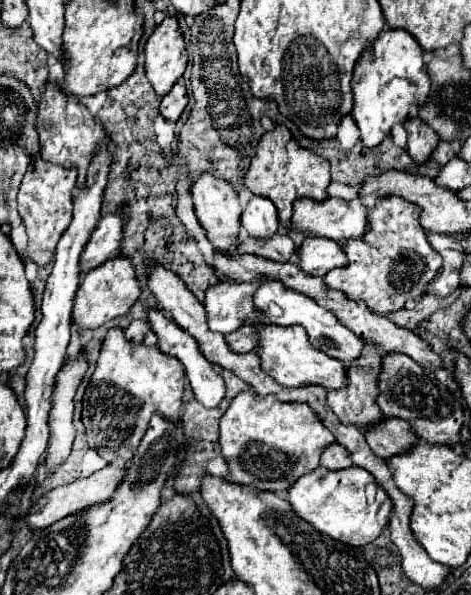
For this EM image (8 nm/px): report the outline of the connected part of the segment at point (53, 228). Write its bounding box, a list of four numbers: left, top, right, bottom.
[18,156,76,266]

